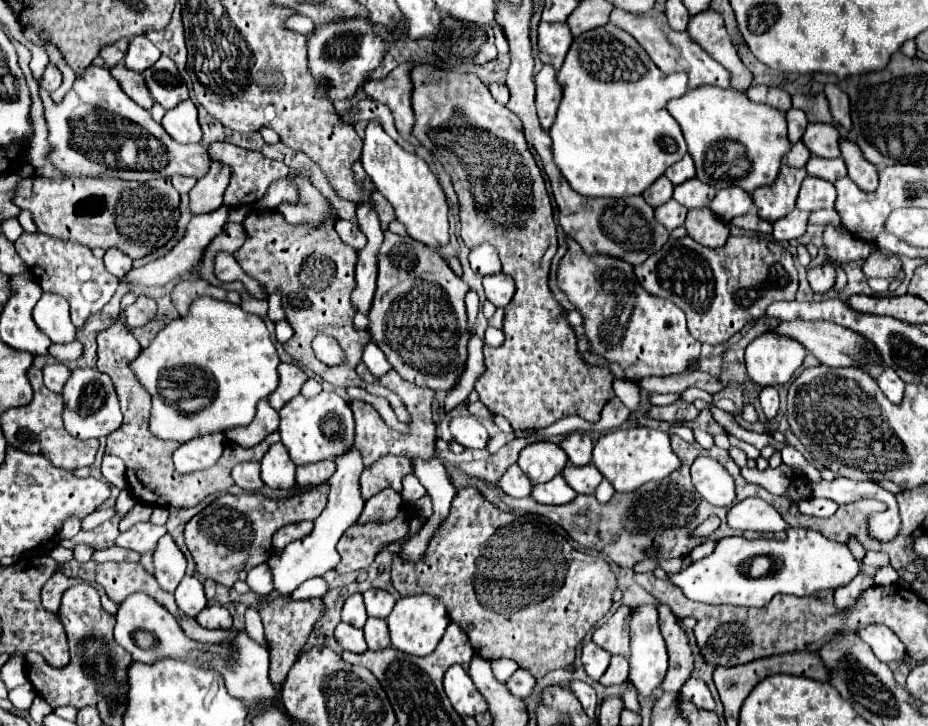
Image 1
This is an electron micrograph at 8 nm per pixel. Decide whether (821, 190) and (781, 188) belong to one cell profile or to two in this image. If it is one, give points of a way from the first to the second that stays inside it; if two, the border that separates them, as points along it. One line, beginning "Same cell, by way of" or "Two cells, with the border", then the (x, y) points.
Two cells, with the border (796, 208), (796, 201), (800, 192), (800, 187), (802, 186), (804, 179), (808, 175)

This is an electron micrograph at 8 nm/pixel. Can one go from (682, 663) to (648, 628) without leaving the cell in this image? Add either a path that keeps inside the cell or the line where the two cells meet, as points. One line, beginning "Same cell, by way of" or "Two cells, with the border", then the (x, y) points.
Two cells, with the border (657, 606), (659, 626), (669, 655), (669, 669), (664, 677), (664, 681), (660, 685), (658, 693)

